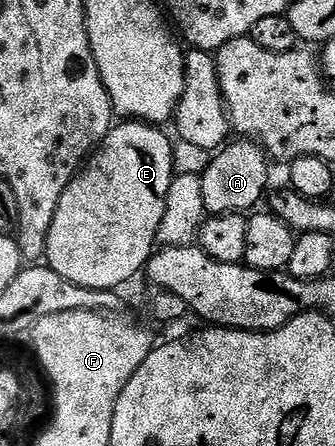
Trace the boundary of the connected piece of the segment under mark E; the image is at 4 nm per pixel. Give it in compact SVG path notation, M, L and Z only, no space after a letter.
M139 121L113 126L99 150L66 185L50 225L46 252L47 266L66 281L86 289L116 291L147 268L174 174L173 140L160 131L159 126Z

